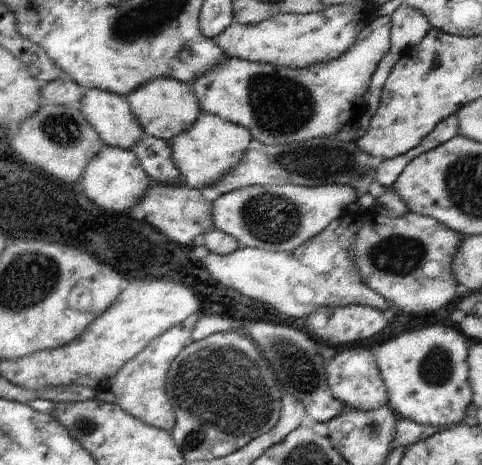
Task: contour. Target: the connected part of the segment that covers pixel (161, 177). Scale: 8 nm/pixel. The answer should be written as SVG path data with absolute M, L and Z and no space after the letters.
M144 133L131 151L154 184L174 186L176 181L184 180L172 162L172 150L165 140Z

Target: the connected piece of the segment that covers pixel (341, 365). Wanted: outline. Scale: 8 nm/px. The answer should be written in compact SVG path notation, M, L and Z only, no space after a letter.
M361 344L339 348L338 354L332 360L326 360L324 366L330 394L344 402L346 406L356 410L371 411L389 404L386 386L376 364L375 354L362 348Z

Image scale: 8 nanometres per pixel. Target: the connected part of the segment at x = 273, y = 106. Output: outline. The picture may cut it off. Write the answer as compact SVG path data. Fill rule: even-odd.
M390 15L375 16L371 23L356 36L356 42L350 46L348 52L344 52L340 58L332 60L332 62L324 62L324 64L314 64L314 66L308 66L308 68L286 68L283 66L274 66L269 64L250 62L241 58L226 57L226 60L222 60L222 64L218 64L214 70L208 70L206 74L198 76L194 82L192 82L192 92L200 104L202 111L206 111L208 114L218 115L220 118L226 120L226 122L232 122L232 124L238 124L238 126L244 126L250 131L250 136L262 144L265 145L289 145L295 142L307 141L313 138L335 137L336 134L346 126L348 123L355 123L363 113L365 108L365 96L372 78L372 75L377 71L377 66L380 60L384 58L384 55L390 50L391 45L391 28L392 19Z

